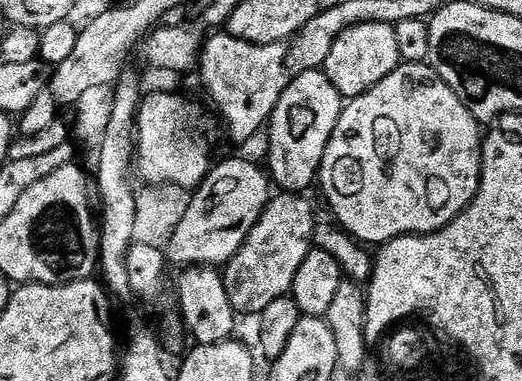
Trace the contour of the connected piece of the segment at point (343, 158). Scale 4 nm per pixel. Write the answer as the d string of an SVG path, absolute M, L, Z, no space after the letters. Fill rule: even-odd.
M401 63L393 73L386 75L386 79L382 79L373 89L351 98L340 112L340 118L324 152L324 162L320 164L318 174L318 185L324 188L324 197L337 218L332 217L338 222L340 228L351 234L356 241L367 243L369 246L373 245L372 247L379 247L385 241L392 241L396 237L437 233L439 229L446 228L457 215L471 205L476 198L476 192L480 189L482 170L482 132L480 133L480 129L482 129L481 122L476 120L475 115L468 110L459 95L432 70L431 64Z

